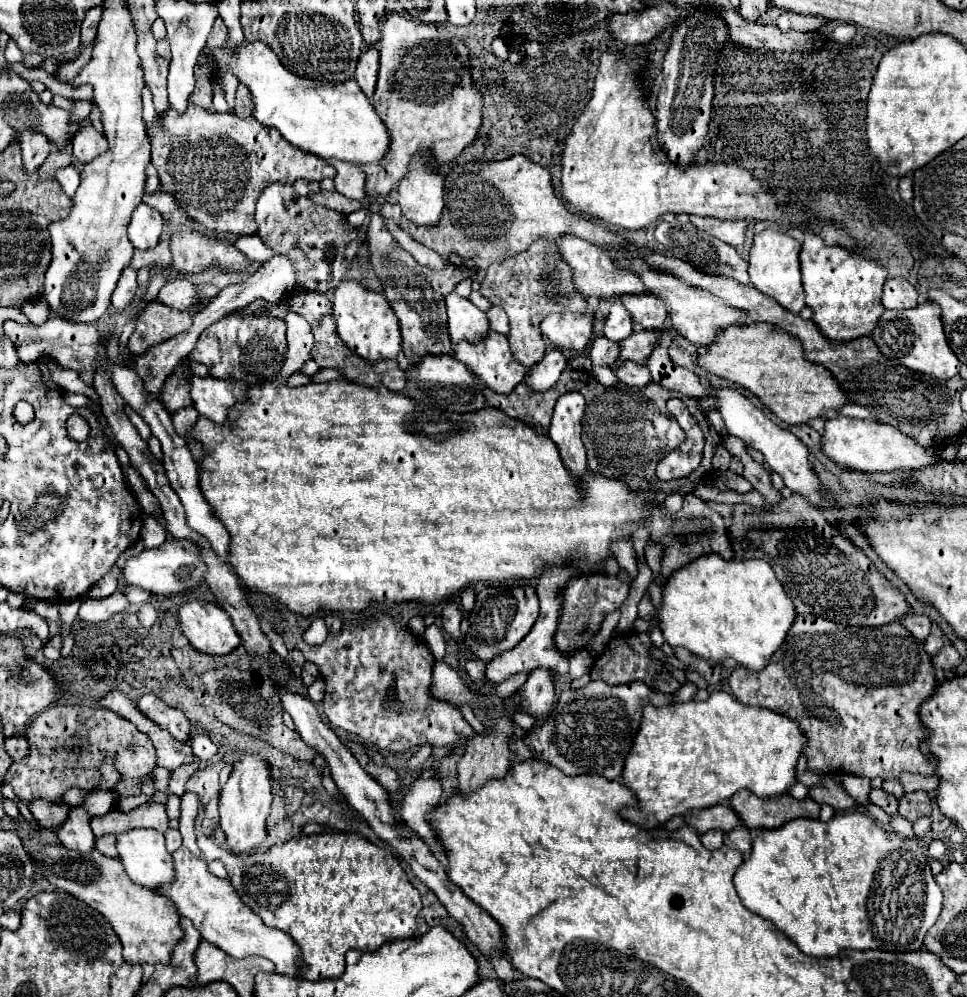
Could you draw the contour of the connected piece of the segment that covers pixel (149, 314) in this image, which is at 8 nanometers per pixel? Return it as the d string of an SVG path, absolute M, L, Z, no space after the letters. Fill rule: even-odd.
M159 300L149 302L137 316L137 328L129 338L129 350L133 354L143 354L147 348L161 344L173 338L179 332L185 332L193 322L193 316L185 316Z

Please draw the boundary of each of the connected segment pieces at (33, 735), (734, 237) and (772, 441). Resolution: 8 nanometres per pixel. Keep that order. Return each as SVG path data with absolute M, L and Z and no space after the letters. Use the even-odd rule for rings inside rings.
M55 704L51 706L51 710L41 712L33 724L29 726L25 738L29 740L31 746L31 754L9 766L9 772L5 774L5 782L11 784L13 792L17 798L21 800L35 800L35 798L45 798L45 800L59 800L69 788L79 788L85 792L95 790L101 784L101 764L107 758L113 758L113 764L117 768L117 772L121 774L121 780L115 784L115 792L119 796L135 796L141 790L141 778L151 774L155 764L155 746L149 740L147 734L139 732L137 726L129 720L125 720L123 716L119 716L113 710L107 708L93 708L93 706L63 706L63 704Z
M691 216L691 222L699 228L709 232L711 236L731 244L741 246L745 240L745 220L717 220L717 218L705 218L705 216Z
M707 384L707 390L709 390L709 396L715 400L715 408L719 410L723 422L725 422L725 428L731 436L737 436L741 438L747 446L751 444L751 448L759 450L763 456L765 456L765 464L775 470L785 486L791 490L791 492L797 492L797 494L803 494L813 506L829 506L833 508L835 502L827 502L823 504L823 498L819 496L819 480L817 476L811 472L811 464L807 460L807 446L795 436L791 434L789 430L783 430L779 428L775 422L771 422L749 398L745 398L741 392L733 390L733 388L719 388L719 386L713 386L713 384Z

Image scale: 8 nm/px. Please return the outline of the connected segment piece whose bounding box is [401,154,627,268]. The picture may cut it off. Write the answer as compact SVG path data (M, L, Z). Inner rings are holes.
M521 154L499 162L469 162L457 168L461 168L457 174L451 172L445 178L445 212L441 222L427 228L403 218L401 228L459 268L487 268L493 262L507 260L527 250L539 236L557 240L565 234L573 234L613 252L627 244L607 228L595 226L569 212L553 192L549 170Z

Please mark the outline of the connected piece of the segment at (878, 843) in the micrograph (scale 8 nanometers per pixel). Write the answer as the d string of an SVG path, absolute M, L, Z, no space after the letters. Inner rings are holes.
M859 812L835 814L829 822L791 820L775 830L757 830L751 856L741 864L733 882L745 908L771 920L801 952L813 958L833 958L845 948L887 952L921 950L923 938L935 924L943 902L923 846L917 840L899 838L895 832L889 834Z

